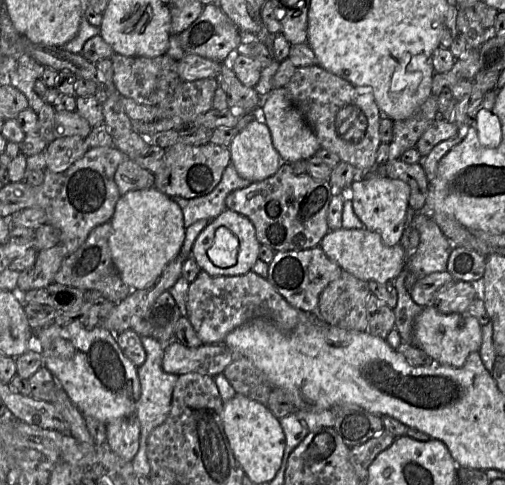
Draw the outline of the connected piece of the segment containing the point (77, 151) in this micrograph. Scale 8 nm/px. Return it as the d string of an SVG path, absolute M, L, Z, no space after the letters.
M70 136L49 142L44 150L45 170L63 172L89 150L85 139L81 136Z

